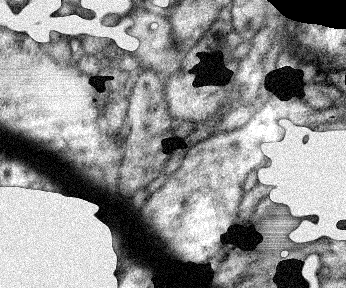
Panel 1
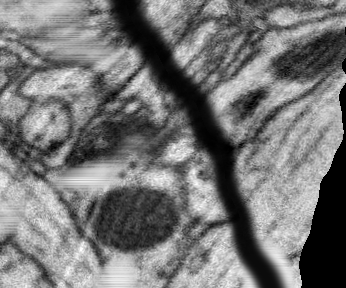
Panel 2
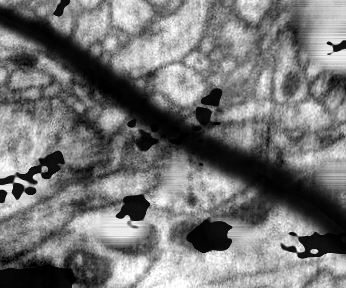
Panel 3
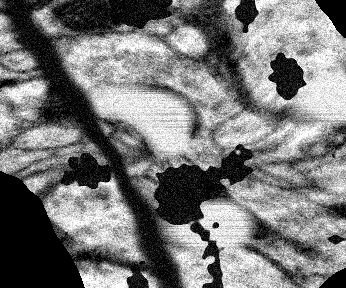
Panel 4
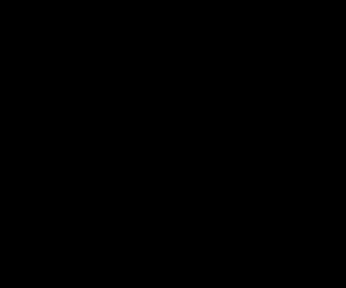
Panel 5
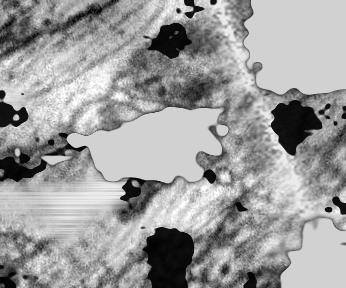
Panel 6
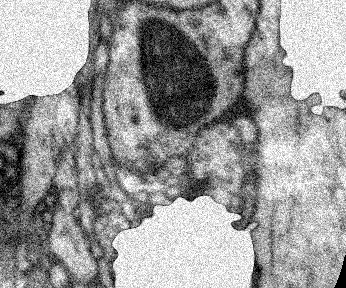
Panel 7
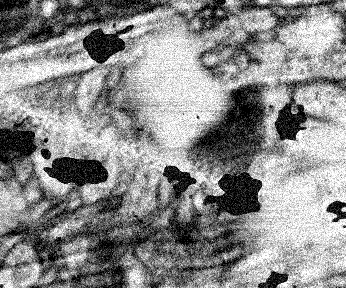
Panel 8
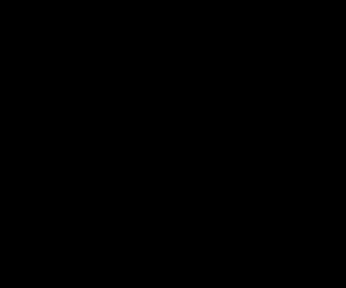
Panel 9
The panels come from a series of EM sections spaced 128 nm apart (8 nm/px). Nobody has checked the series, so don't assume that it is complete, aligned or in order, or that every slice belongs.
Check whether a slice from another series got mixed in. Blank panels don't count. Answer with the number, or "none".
4

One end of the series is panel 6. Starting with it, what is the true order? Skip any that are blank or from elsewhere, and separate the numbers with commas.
6, 8, 7, 2, 3, 1

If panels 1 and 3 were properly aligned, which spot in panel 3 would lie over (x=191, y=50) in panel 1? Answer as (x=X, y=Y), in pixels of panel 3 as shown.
(x=193, y=49)

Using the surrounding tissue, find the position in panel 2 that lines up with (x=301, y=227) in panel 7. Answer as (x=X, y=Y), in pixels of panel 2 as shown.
(x=272, y=187)

